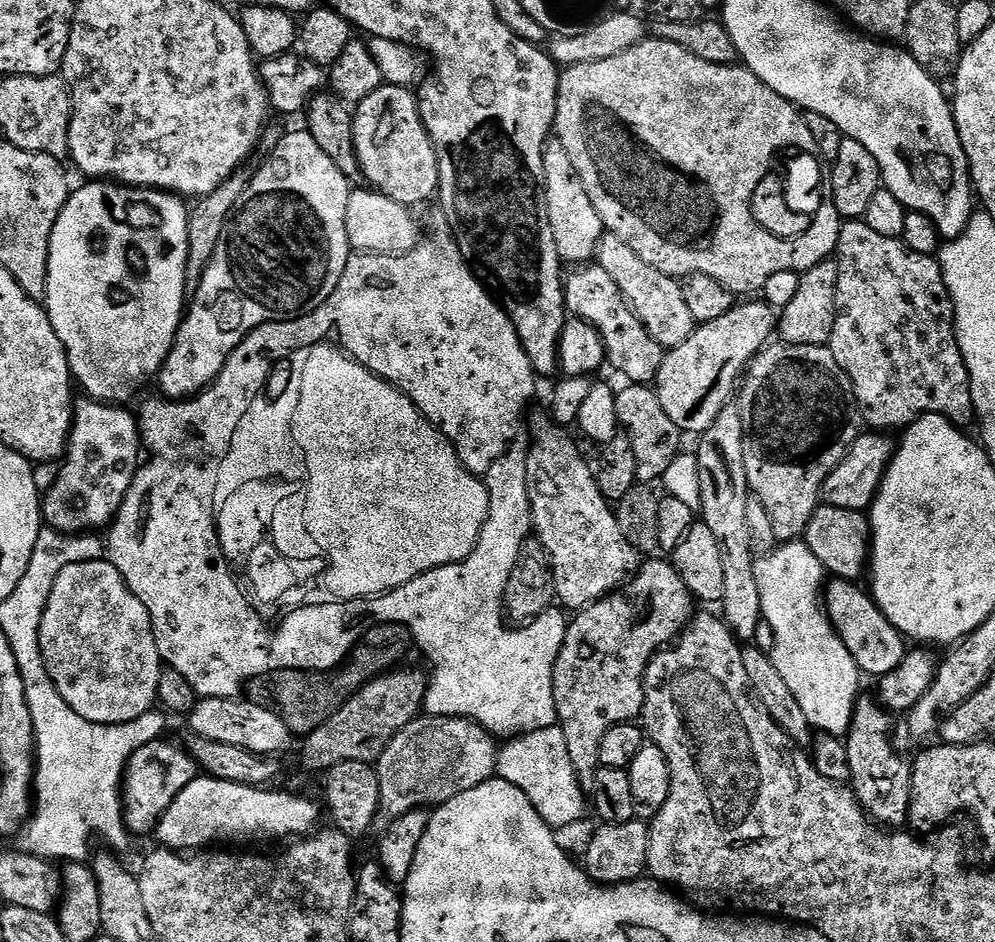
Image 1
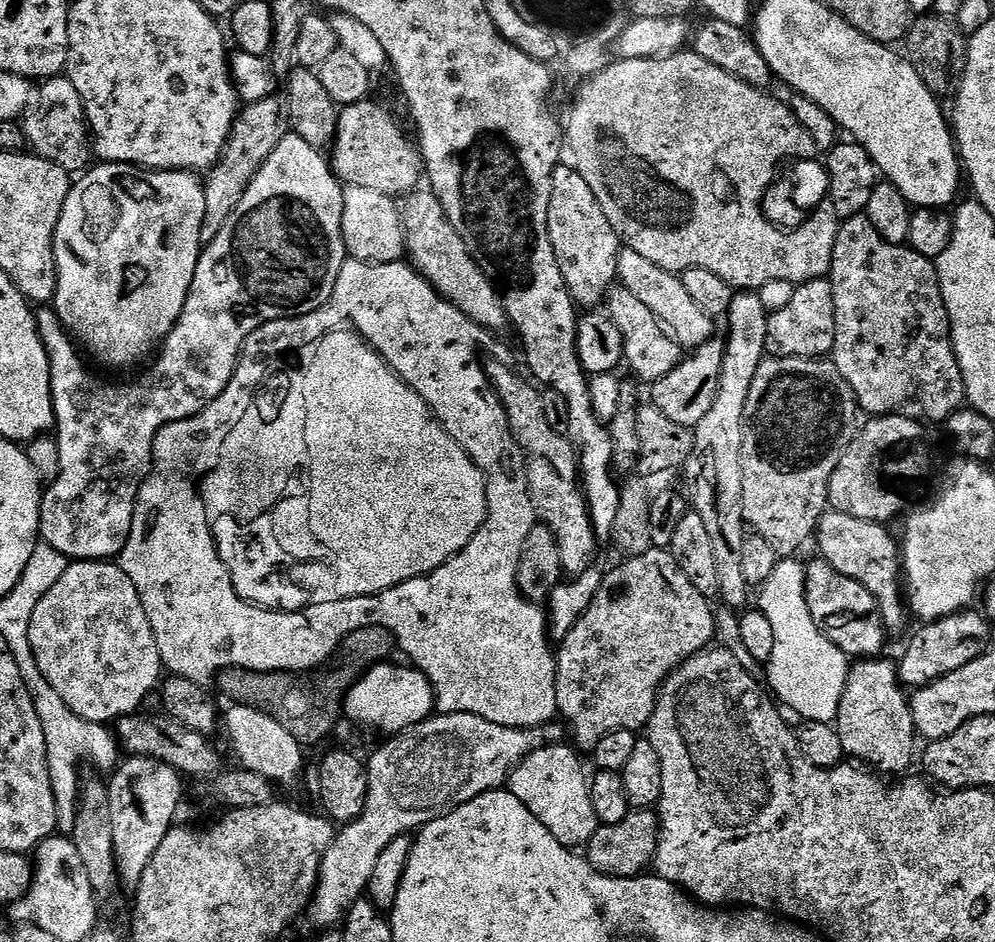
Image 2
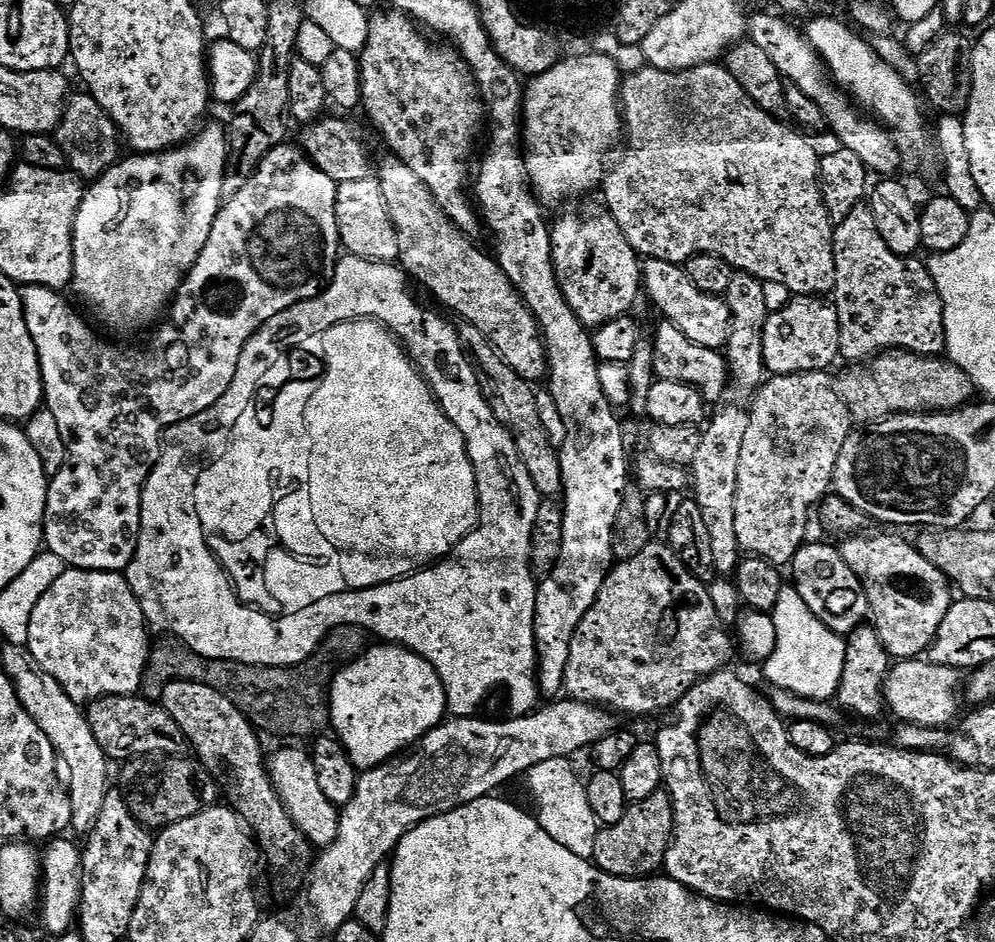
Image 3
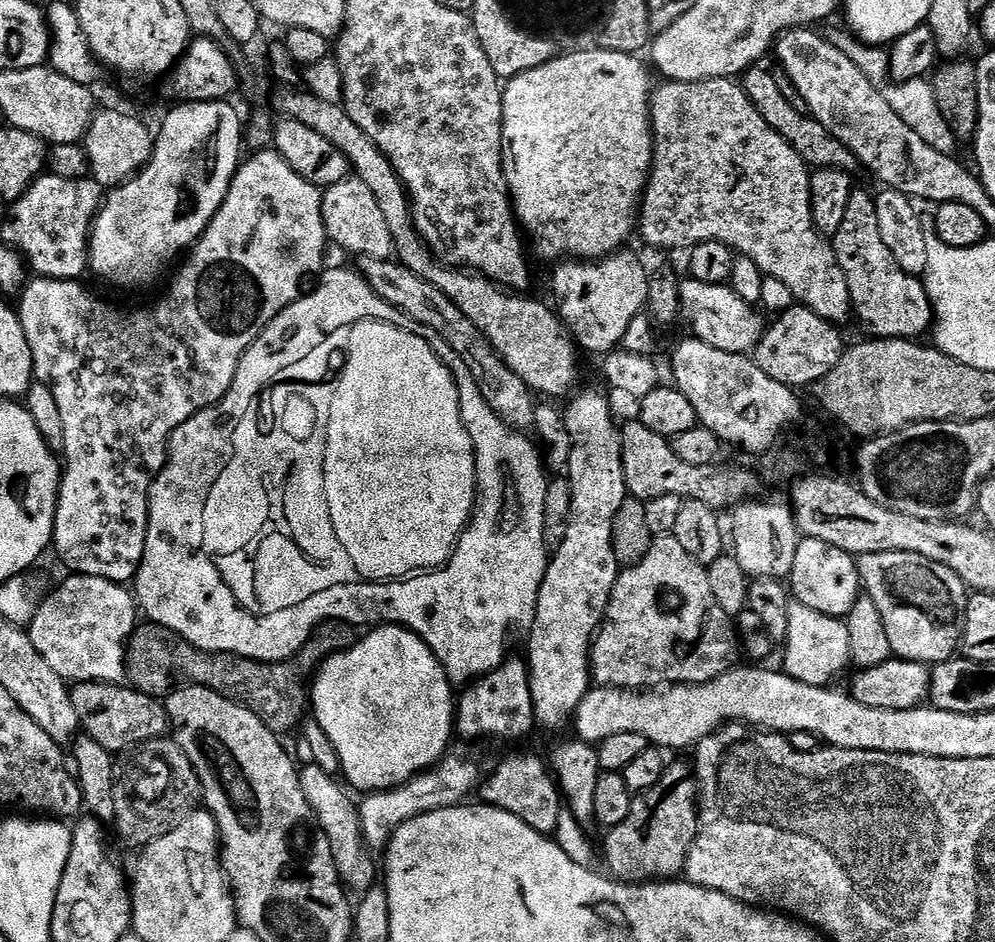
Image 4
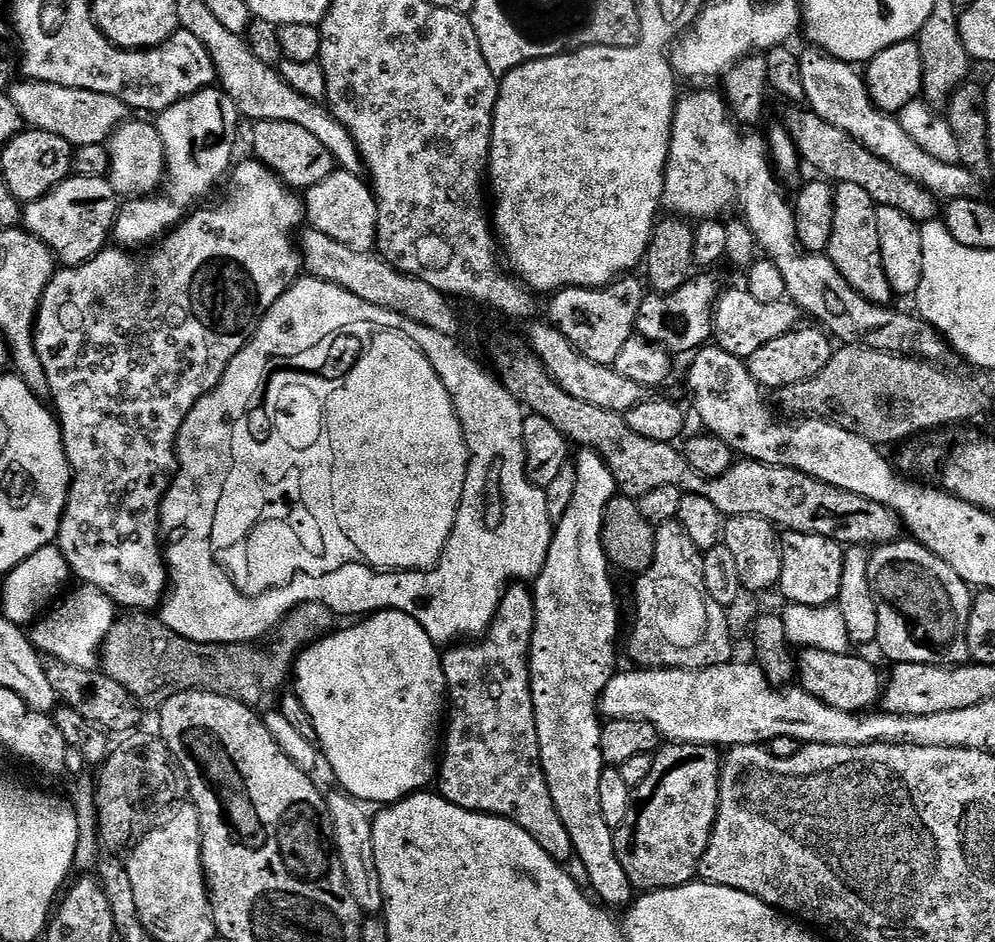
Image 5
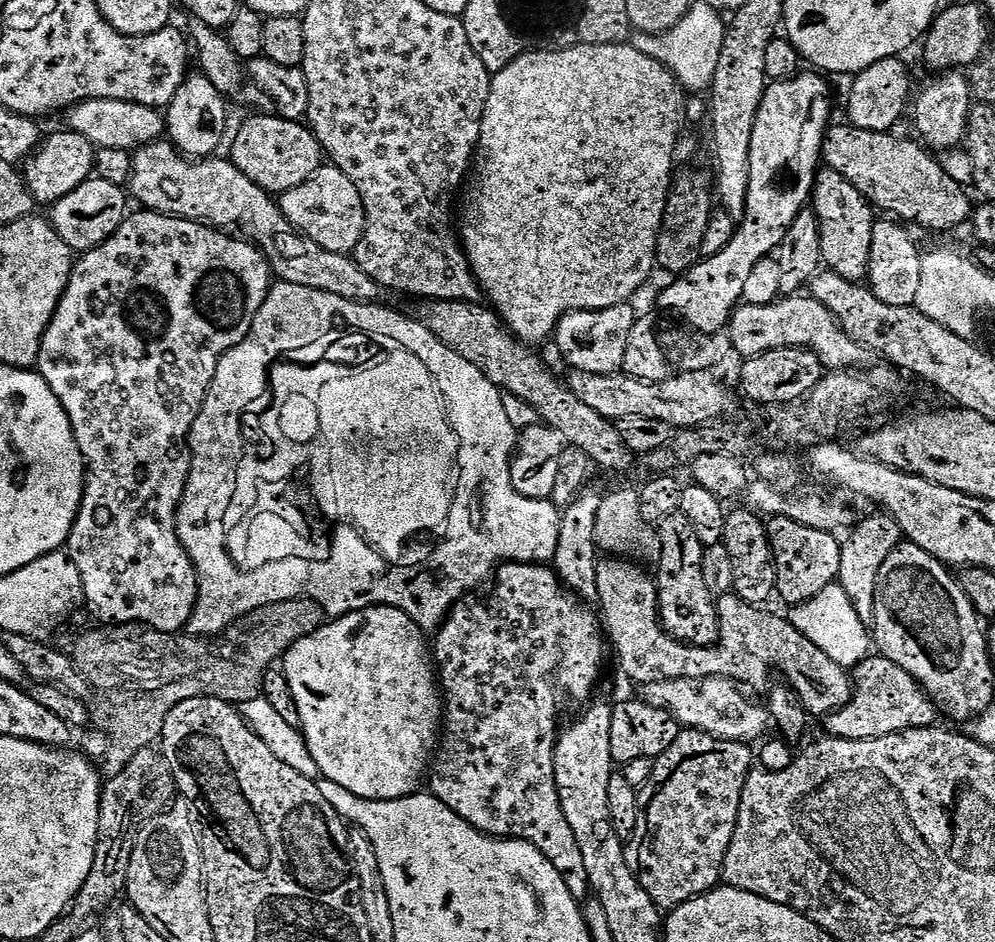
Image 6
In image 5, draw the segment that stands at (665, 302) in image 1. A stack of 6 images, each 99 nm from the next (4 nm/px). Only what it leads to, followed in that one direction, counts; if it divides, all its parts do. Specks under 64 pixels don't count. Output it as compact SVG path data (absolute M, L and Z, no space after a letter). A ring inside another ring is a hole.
M746 290L728 292L725 296L723 293L716 301L714 340L722 350L746 358L754 354L754 350L766 346L766 342L774 342L774 338L782 338L782 334L794 331L801 323L800 318L801 310L787 298L778 302L758 302L758 298Z

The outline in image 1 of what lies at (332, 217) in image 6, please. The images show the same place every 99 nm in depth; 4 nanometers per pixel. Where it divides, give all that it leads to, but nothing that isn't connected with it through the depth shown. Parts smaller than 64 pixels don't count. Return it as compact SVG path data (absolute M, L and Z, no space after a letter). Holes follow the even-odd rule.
M353 187L346 202L346 234L349 249L383 256L401 256L412 252L422 239L422 233L416 229L416 220L412 217L412 212L413 209L409 205L394 202L394 198L386 198L371 187Z

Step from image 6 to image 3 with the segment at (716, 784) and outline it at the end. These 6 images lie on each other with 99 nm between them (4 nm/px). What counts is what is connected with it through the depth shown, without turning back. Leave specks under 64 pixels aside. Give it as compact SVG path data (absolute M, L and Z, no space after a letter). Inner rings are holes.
M667 791L655 792L650 794L650 798L646 798L642 802L629 804L622 822L599 829L592 860L596 867L601 868L603 872L611 876L624 876L628 880L651 877L653 874L659 873L663 867L665 852L672 840L672 830L673 812L670 797Z

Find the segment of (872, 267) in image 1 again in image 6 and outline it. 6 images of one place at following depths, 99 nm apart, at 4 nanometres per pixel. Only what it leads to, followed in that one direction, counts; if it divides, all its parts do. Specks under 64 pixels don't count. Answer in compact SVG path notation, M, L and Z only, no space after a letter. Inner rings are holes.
M824 166L816 173L810 207L820 223L822 258L827 271L837 272L847 280L863 281L868 275L870 248L878 219L872 205L853 184L846 182L846 178L838 174L838 170Z

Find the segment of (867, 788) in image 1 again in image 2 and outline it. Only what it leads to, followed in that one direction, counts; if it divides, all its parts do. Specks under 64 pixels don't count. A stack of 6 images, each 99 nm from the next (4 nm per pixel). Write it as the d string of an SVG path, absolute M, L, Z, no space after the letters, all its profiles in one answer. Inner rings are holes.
M860 658L849 667L848 682L844 687L840 710L834 725L841 736L845 757L877 773L896 778L907 773L912 759L915 756L917 759L918 733L912 705L901 685L897 665L884 659Z

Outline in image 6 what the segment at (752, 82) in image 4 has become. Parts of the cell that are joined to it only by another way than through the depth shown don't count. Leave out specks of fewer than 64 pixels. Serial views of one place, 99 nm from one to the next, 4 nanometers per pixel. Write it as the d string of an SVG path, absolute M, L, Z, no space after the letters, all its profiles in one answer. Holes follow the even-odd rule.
M851 122L843 123L833 123L824 136L823 163L838 170L838 174L842 174L846 182L853 184L866 197L873 209L908 226L920 223L932 232L952 232L963 224L965 227L971 221L974 203L972 204L971 198L968 197L969 189L954 182L943 170L939 159L923 143L915 144L914 141L907 140L904 136L896 136L897 134L892 132L862 130L855 128Z

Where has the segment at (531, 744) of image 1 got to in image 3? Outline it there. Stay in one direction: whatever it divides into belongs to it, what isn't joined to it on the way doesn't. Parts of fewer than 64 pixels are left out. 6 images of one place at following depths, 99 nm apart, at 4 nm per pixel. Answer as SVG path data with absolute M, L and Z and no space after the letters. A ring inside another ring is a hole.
M552 758L540 762L528 771L526 781L528 780L528 790L537 808L537 820L550 834L550 838L583 860L592 860L600 825L586 796L585 783L576 776L572 763L570 758Z

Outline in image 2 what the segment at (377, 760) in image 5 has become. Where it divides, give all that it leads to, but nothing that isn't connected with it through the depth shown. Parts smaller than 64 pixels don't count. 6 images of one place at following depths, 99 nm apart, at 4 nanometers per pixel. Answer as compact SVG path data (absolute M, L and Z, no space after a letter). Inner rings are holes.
M396 663L375 664L356 681L342 705L347 719L349 716L354 723L361 724L364 728L373 728L376 732L395 734L404 732L433 715L436 707L436 690L426 673L415 666L403 668Z

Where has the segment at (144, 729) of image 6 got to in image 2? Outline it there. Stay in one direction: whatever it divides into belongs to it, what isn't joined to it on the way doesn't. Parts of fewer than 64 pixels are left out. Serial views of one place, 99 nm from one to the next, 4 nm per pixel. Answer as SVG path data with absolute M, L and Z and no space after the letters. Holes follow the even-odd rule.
M359 628L340 643L336 653L330 657L327 664L321 667L307 672L255 672L249 668L225 668L223 672L219 673L218 685L220 684L221 694L226 699L232 700L228 702L233 705L241 704L250 710L258 710L262 714L274 718L274 722L278 722L278 726L286 726L286 730L290 730L290 734L294 734L294 738L298 738L298 742L302 746L320 744L335 730L340 716L342 720L342 705L347 700L348 692L355 686L356 681L365 672L369 672L375 664L391 661L392 652L396 651L396 639L384 628Z

